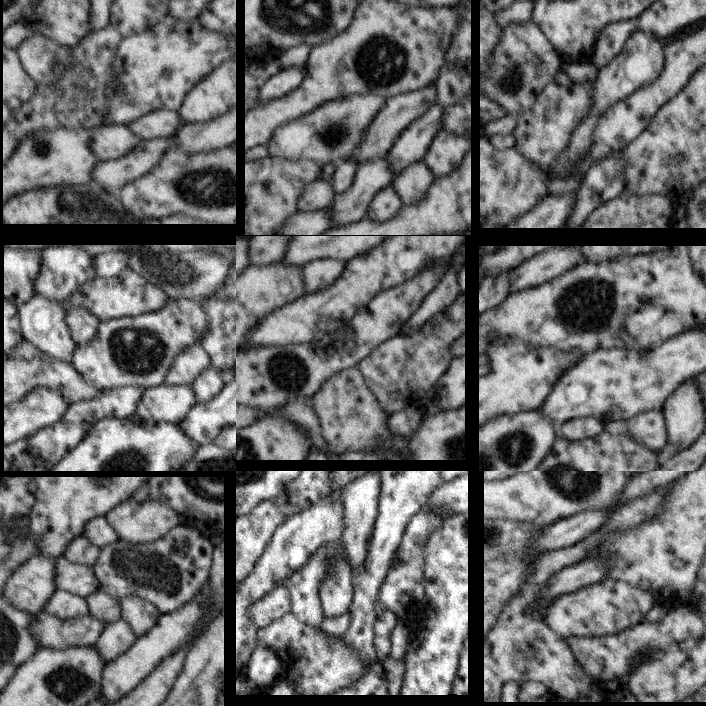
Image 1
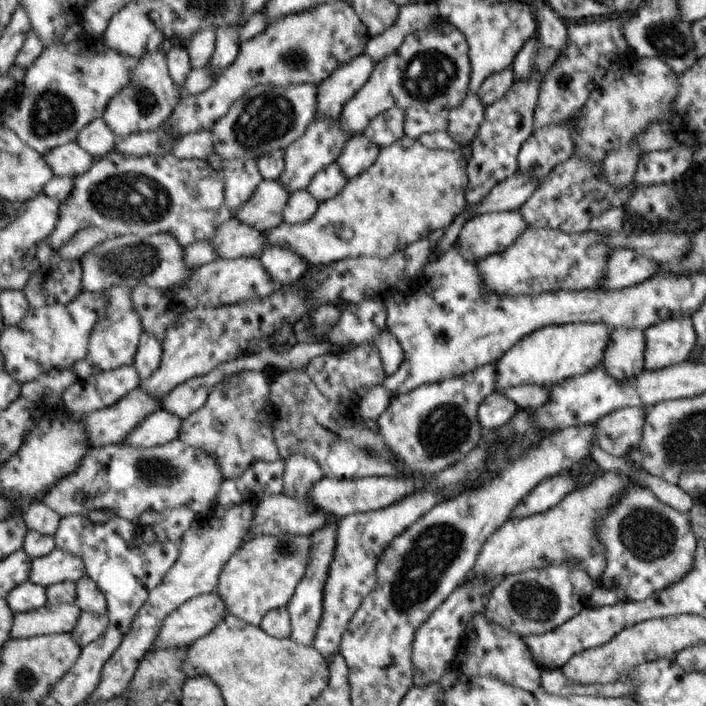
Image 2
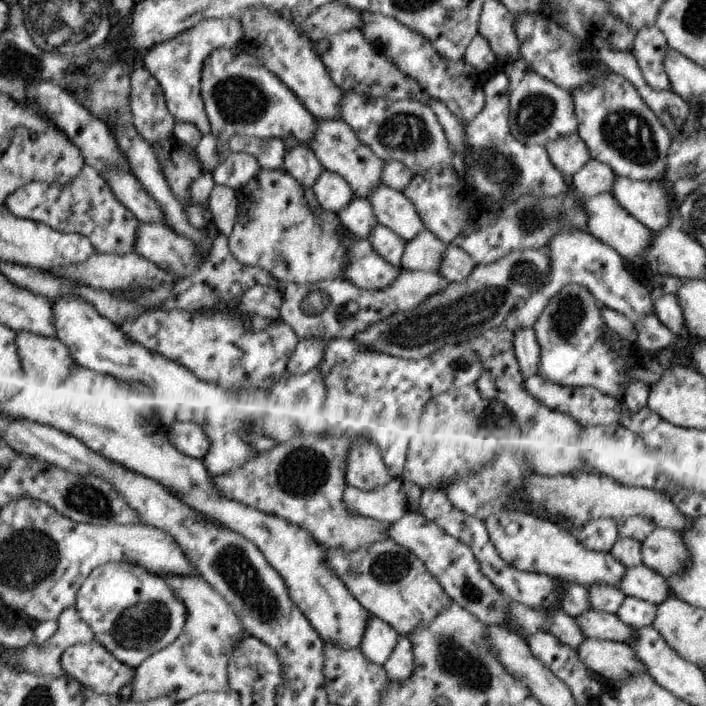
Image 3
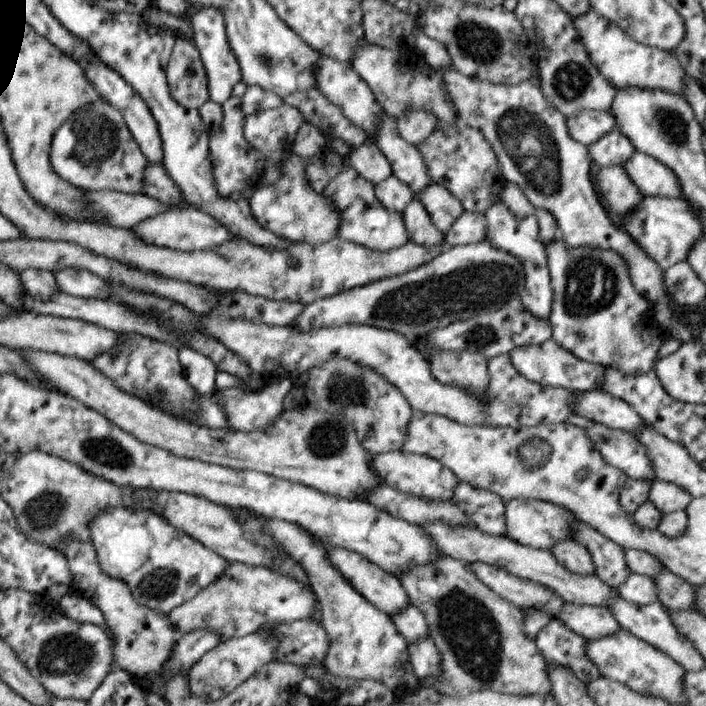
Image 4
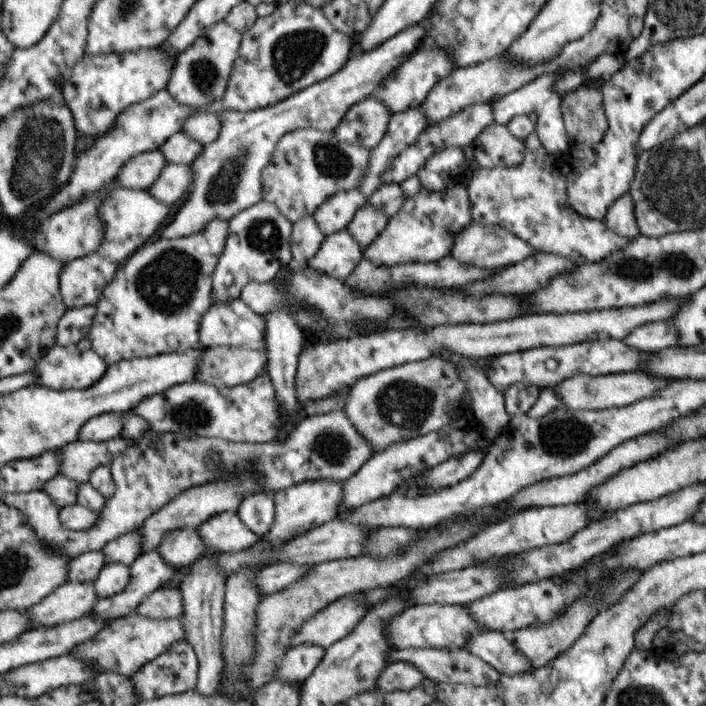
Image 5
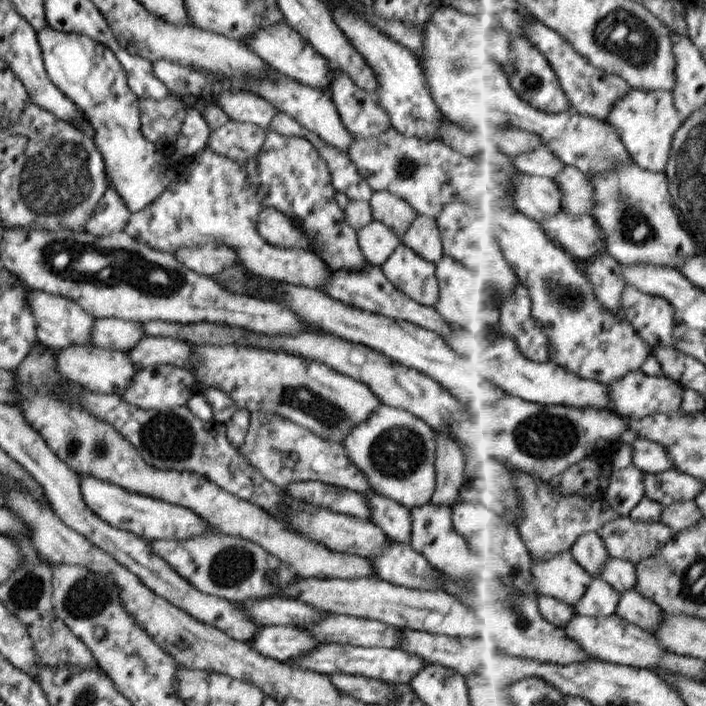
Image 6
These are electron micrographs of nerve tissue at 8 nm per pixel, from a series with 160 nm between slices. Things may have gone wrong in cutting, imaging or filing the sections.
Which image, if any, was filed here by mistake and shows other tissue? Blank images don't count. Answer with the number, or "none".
none

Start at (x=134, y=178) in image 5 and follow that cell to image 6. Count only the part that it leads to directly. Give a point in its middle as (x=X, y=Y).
(x=575, y=196)

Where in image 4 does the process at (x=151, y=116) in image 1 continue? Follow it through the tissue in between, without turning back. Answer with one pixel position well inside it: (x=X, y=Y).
(x=584, y=128)

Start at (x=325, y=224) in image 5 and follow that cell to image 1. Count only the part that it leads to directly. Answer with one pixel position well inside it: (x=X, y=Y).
(x=269, y=246)

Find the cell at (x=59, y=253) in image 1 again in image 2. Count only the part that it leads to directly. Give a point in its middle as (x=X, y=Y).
(x=38, y=219)

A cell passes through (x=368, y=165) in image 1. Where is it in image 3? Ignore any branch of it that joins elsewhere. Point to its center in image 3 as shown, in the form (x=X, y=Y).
(x=338, y=149)

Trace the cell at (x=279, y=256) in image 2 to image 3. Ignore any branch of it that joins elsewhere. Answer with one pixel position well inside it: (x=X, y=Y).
(x=370, y=272)

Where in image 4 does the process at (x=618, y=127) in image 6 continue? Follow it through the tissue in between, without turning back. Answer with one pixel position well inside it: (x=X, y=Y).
(x=622, y=62)

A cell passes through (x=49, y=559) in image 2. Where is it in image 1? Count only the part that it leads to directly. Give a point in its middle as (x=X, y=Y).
(x=81, y=580)

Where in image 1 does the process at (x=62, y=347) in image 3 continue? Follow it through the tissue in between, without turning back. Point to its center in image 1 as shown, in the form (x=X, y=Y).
(x=685, y=420)

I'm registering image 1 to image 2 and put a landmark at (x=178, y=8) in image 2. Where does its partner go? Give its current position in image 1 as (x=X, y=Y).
(x=261, y=7)

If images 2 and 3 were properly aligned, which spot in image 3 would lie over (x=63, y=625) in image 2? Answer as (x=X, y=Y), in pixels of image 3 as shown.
(x=611, y=644)

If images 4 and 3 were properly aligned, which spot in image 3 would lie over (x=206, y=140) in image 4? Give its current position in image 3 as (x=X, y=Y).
(x=179, y=181)

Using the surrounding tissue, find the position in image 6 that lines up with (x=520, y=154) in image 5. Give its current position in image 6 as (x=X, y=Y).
(x=218, y=155)

